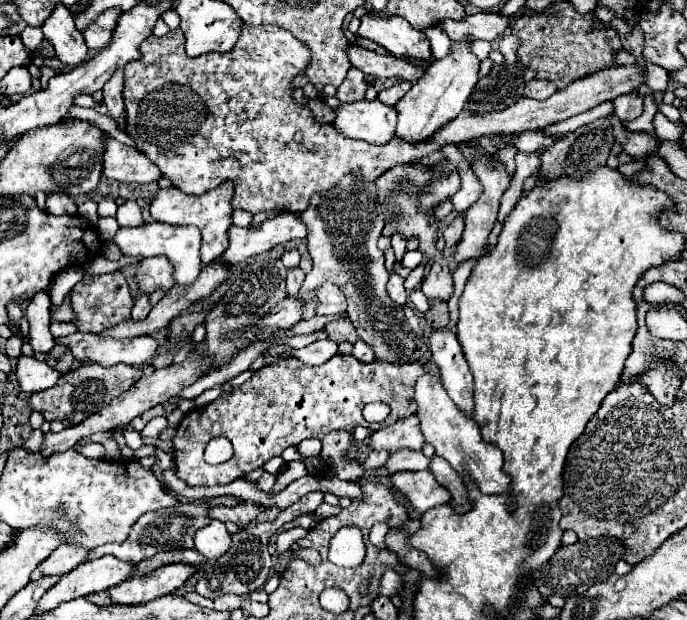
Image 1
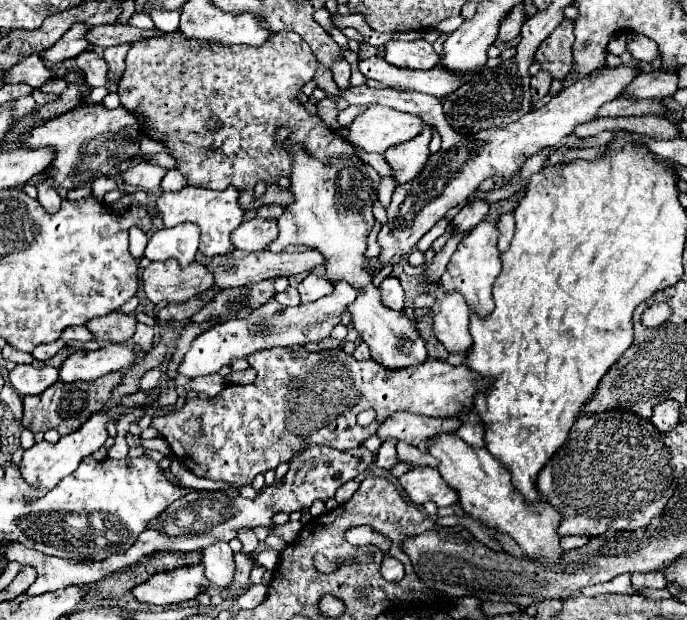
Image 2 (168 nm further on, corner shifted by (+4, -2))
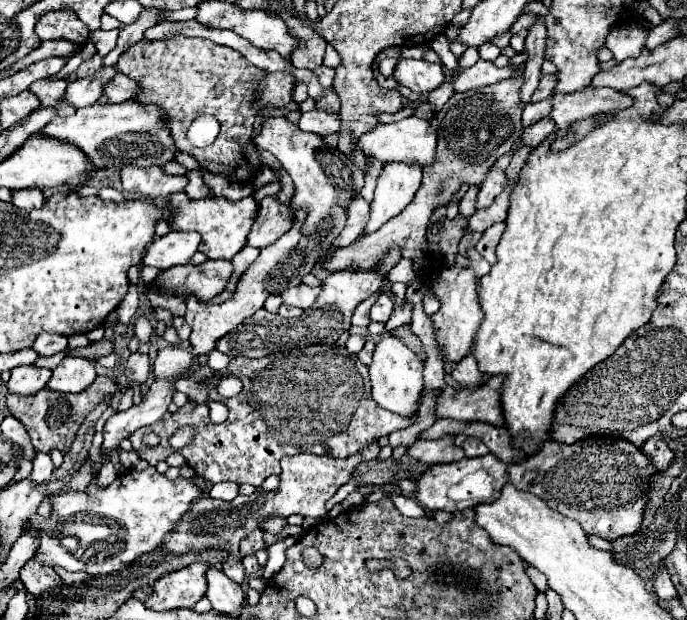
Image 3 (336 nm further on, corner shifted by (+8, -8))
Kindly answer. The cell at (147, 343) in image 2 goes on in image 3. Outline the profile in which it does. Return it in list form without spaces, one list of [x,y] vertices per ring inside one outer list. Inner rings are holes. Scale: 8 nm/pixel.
[[[130,354],[128,362],[126,362],[126,378],[128,384],[144,384],[146,378],[150,374],[150,364],[148,364],[148,356],[146,354]]]

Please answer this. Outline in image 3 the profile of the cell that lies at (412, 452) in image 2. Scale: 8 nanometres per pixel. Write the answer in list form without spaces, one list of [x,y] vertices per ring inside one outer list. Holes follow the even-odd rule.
[[[442,436],[436,440],[418,440],[408,452],[412,458],[424,464],[448,464],[464,458],[464,450],[454,444],[454,436]]]

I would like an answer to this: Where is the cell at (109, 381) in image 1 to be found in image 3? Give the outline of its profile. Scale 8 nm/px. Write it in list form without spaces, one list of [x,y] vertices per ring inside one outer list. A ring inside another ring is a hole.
[[[98,376],[86,390],[82,390],[78,394],[58,394],[48,388],[44,388],[36,394],[28,394],[28,396],[8,392],[6,406],[8,406],[8,412],[24,424],[24,428],[30,434],[32,444],[38,452],[50,454],[52,450],[60,450],[62,454],[66,454],[70,450],[70,446],[76,438],[76,430],[80,428],[84,418],[104,400],[104,396],[108,396],[110,392],[116,392],[116,390],[118,390],[118,386],[114,384],[112,378]]]

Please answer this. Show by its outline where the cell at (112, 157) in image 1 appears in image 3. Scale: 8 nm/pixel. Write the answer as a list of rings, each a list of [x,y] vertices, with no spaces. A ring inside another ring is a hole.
[[[160,166],[122,168],[122,186],[128,192],[140,192],[148,198],[168,198],[174,192],[182,192],[188,184],[186,176],[170,176]]]

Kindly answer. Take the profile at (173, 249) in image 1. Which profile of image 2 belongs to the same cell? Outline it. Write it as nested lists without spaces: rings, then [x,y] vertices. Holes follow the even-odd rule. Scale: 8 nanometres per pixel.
[[[196,224],[162,228],[150,236],[144,256],[152,262],[174,258],[180,264],[180,268],[186,268],[194,262],[194,256],[198,252],[198,238],[200,232]]]

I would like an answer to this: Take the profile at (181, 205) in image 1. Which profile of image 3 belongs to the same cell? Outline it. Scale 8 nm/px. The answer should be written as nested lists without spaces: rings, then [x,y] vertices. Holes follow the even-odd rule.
[[[176,192],[170,196],[168,206],[174,210],[174,220],[170,226],[174,230],[194,230],[202,236],[200,252],[204,252],[210,260],[232,260],[246,244],[246,236],[256,220],[258,204],[252,196],[242,198],[238,202],[226,200],[226,198],[202,198],[202,200],[190,200],[184,192]]]

